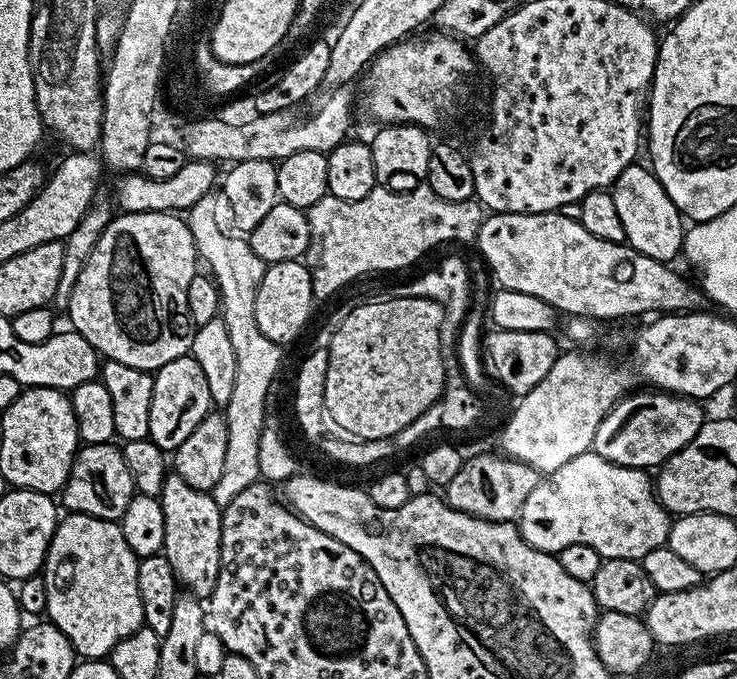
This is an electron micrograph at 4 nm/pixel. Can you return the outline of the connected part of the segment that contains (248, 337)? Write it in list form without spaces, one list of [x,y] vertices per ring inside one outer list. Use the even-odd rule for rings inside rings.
[[[211,195],[203,196],[193,208],[188,209],[186,219],[196,243],[197,257],[203,263],[204,260],[208,263],[207,271],[220,288],[220,316],[226,326],[226,334],[230,334],[234,358],[238,361],[234,390],[222,412],[226,421],[226,463],[222,465],[222,478],[218,478],[218,486],[214,486],[210,493],[216,503],[223,506],[242,494],[246,486],[261,479],[258,470],[258,438],[262,438],[262,430],[266,426],[264,407],[268,404],[272,379],[280,368],[282,348],[266,338],[262,330],[258,330],[258,318],[254,318],[254,298],[264,277],[264,260],[254,255],[247,239],[235,240],[230,233],[220,229],[212,199]]]

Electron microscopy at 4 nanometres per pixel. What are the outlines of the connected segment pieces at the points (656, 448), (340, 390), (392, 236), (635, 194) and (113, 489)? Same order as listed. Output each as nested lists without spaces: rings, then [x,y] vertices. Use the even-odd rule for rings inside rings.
[[[633,391],[612,407],[598,426],[592,448],[602,458],[627,468],[656,470],[678,450],[682,450],[698,434],[706,413],[697,401],[670,392]],[[653,468],[653,469],[652,469]]]
[[[393,294],[389,300],[372,300],[369,304],[360,304],[340,325],[336,328],[336,333],[332,336],[332,341],[326,345],[328,353],[328,369],[325,378],[325,408],[333,418],[335,427],[341,433],[355,438],[357,441],[374,439],[390,439],[399,437],[406,425],[414,422],[431,406],[434,401],[444,392],[444,361],[440,355],[439,332],[443,324],[444,309],[441,305],[426,297],[410,297]]]
[[[424,182],[409,187],[406,192],[394,192],[391,187],[377,186],[366,194],[366,198],[357,200],[343,200],[329,194],[314,202],[314,206],[306,211],[312,235],[306,263],[312,279],[312,295],[317,301],[334,295],[339,288],[346,287],[351,280],[367,272],[392,272],[395,268],[408,268],[419,256],[426,255],[439,244],[448,244],[451,240],[457,240],[460,244],[468,244],[472,240],[473,243],[479,237],[486,219],[485,209],[475,199],[450,202],[446,198],[438,198],[438,194],[434,194],[434,190],[430,190]]]
[[[634,162],[612,183],[614,207],[618,209],[618,218],[622,218],[622,230],[625,241],[634,250],[646,254],[655,260],[672,262],[675,256],[681,255],[686,231],[685,217],[674,206],[674,202],[666,194],[662,182],[651,167]]]
[[[115,443],[84,444],[72,460],[72,469],[62,489],[68,512],[90,514],[94,518],[119,521],[134,495],[126,458]]]

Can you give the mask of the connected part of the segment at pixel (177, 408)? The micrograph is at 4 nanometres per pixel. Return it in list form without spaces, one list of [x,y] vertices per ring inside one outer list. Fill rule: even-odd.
[[[191,356],[174,358],[174,362],[166,362],[166,366],[155,369],[152,381],[154,394],[150,398],[150,430],[148,435],[152,441],[171,454],[176,451],[186,438],[190,438],[194,426],[206,418],[213,407],[210,398],[210,386],[206,386],[206,378],[202,375],[202,366]]]

